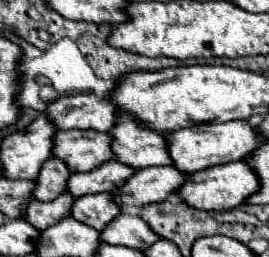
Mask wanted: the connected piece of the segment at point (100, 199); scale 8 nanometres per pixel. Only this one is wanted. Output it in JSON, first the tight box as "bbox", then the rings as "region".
{"bbox":[71,192,121,230],"region":[[[111,192],[89,194],[75,200],[71,216],[83,224],[89,224],[97,230],[103,230],[111,220],[121,214],[121,206],[115,202]]]}

